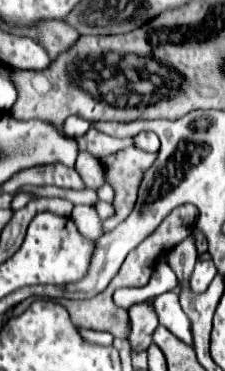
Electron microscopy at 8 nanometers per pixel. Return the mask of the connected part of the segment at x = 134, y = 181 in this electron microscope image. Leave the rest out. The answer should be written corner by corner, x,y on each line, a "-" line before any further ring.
128,147
111,156
101,158
105,182
115,192
115,198
113,198
115,213
112,217
103,220
103,230
107,232
105,234
109,234
133,210
143,174
157,160
158,153
158,151
150,153

